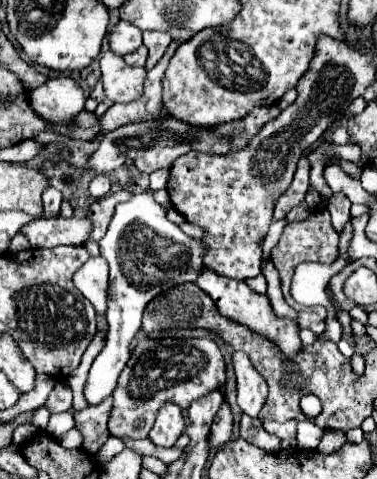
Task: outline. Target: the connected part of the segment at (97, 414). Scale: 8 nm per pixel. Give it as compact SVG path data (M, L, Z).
M106 398L100 406L84 408L82 412L74 414L76 428L84 434L84 450L96 454L100 446L108 440L108 418L112 410L112 398Z

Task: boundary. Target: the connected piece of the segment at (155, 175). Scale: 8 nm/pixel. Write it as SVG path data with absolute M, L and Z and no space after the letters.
M160 169L152 172L149 175L151 190L164 189L167 187L170 177L170 172L168 169Z

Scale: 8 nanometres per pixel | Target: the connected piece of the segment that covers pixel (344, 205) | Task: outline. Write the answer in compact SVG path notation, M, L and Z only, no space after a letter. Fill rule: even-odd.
M332 194L328 202L328 212L332 216L332 226L338 234L342 234L346 222L350 220L350 200L344 194Z

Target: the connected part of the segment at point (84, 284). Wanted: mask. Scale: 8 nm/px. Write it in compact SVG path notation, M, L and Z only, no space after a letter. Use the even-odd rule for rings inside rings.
M102 256L88 258L74 274L74 286L82 292L86 300L92 302L98 314L106 312L108 300L108 266Z

